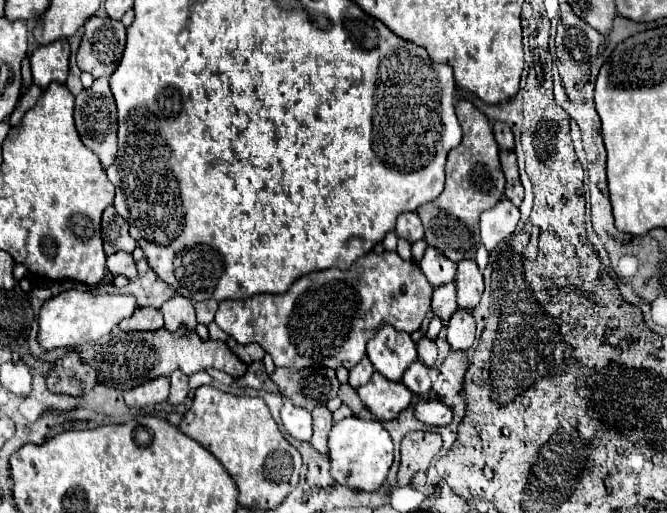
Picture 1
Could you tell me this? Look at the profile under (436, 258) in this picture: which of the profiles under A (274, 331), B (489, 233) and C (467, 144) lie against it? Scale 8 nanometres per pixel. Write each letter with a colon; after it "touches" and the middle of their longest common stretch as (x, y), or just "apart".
A: touches (425, 275)
B: apart
C: touches (442, 253)

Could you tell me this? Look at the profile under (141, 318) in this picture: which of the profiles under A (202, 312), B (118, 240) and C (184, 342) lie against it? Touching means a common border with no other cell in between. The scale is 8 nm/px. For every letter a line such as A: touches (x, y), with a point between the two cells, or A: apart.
A: apart
B: apart
C: touches (139, 330)

